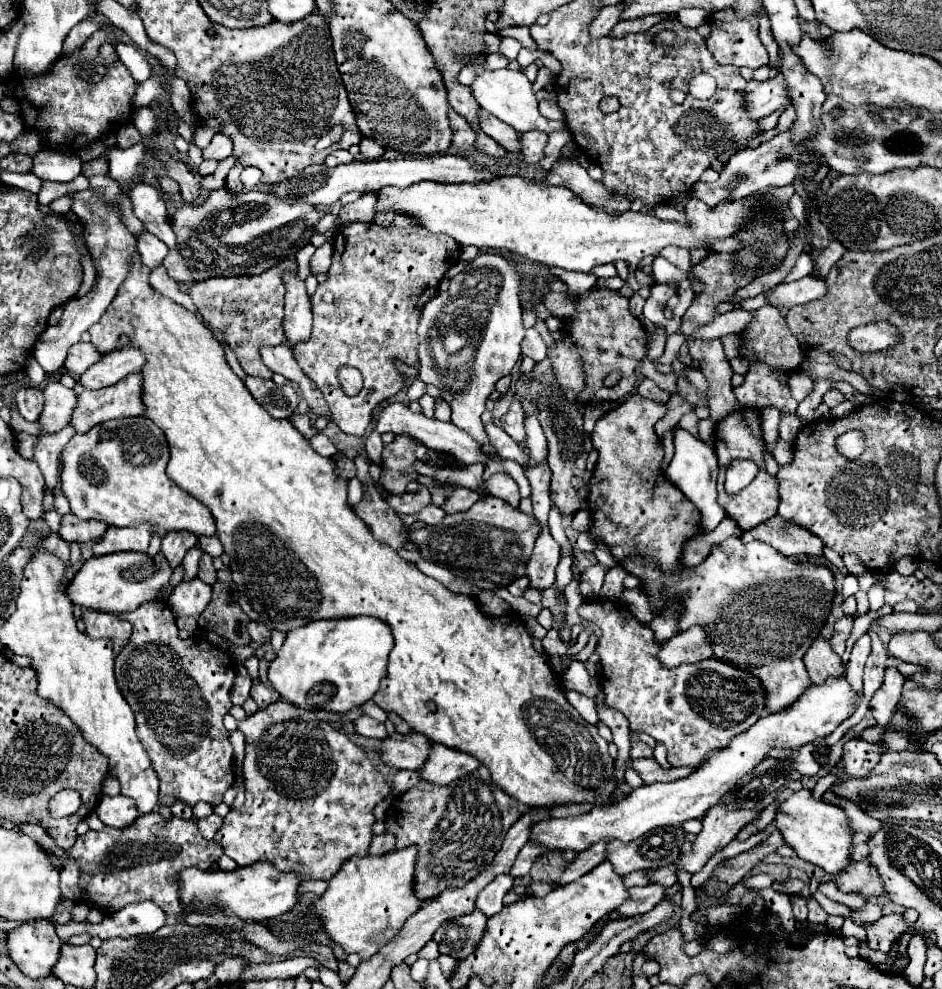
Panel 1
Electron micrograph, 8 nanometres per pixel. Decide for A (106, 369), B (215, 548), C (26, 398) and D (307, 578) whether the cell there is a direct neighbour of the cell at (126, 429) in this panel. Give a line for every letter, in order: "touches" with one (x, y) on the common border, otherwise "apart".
A: apart
B: touches (207, 536)
C: apart
D: touches (173, 480)

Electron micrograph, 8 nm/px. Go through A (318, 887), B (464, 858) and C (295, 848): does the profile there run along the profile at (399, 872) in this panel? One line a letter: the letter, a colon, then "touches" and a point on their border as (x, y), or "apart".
A: touches (325, 889)
B: touches (413, 871)
C: touches (345, 861)

